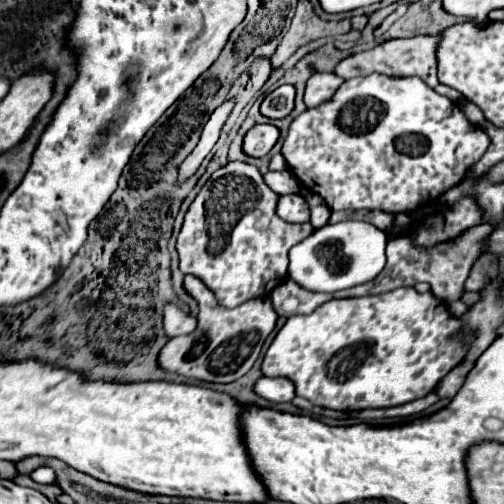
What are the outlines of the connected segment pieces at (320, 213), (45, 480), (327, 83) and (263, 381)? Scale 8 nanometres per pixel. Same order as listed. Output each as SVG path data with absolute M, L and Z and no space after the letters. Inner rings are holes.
M311 194L309 196L309 208L311 208L311 226L317 228L317 226L323 226L329 222L329 216L331 216L331 210L329 206L323 202L323 198L319 198L317 194Z
M41 466L41 468L31 472L31 478L35 482L41 482L41 484L53 484L55 482L55 472L51 468L47 468L47 466Z
M327 72L327 74L313 74L307 82L307 88L305 88L305 104L307 108L315 108L327 100L333 98L333 94L337 92L337 88L343 84L345 80L339 78L337 74L333 72Z
M261 376L255 382L255 392L269 402L291 402L291 398L295 396L295 386L289 378Z

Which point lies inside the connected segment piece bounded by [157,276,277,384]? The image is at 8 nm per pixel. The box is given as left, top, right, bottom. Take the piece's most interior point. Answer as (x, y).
(225, 344)

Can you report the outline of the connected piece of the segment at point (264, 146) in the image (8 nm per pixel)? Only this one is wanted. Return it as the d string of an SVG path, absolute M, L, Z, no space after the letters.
M257 124L253 126L243 142L243 150L249 156L265 156L279 140L279 128L273 124Z

